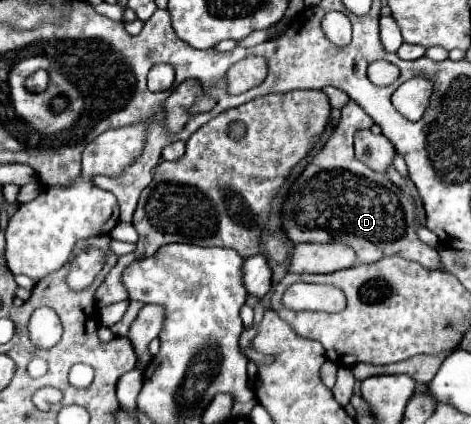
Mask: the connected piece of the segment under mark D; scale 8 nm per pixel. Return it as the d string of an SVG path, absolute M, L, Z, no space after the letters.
M348 103L342 109L340 123L324 147L314 155L302 175L292 183L286 195L280 221L282 231L292 243L340 243L356 251L358 263L376 263L378 259L400 255L418 261L428 269L440 269L438 253L424 245L416 235L414 201L402 193L386 175L358 163L352 149L352 137L360 129L370 129L374 121L356 105Z

